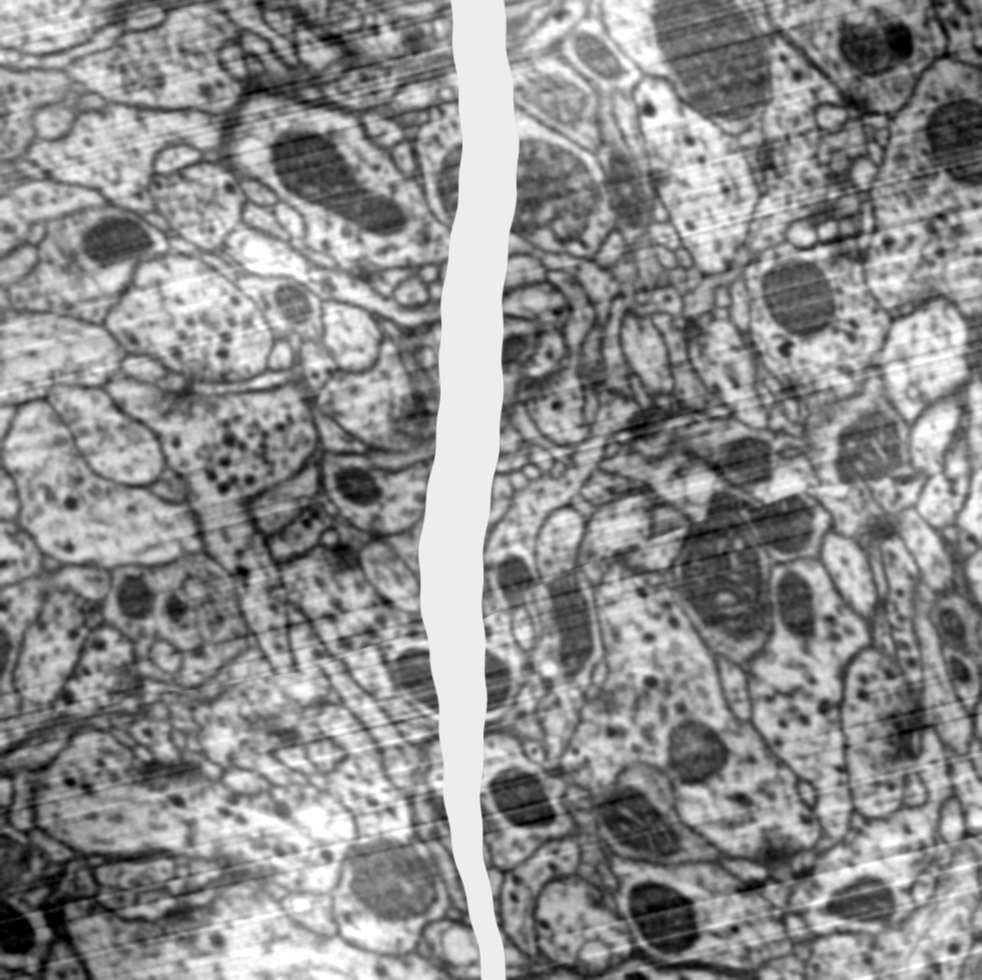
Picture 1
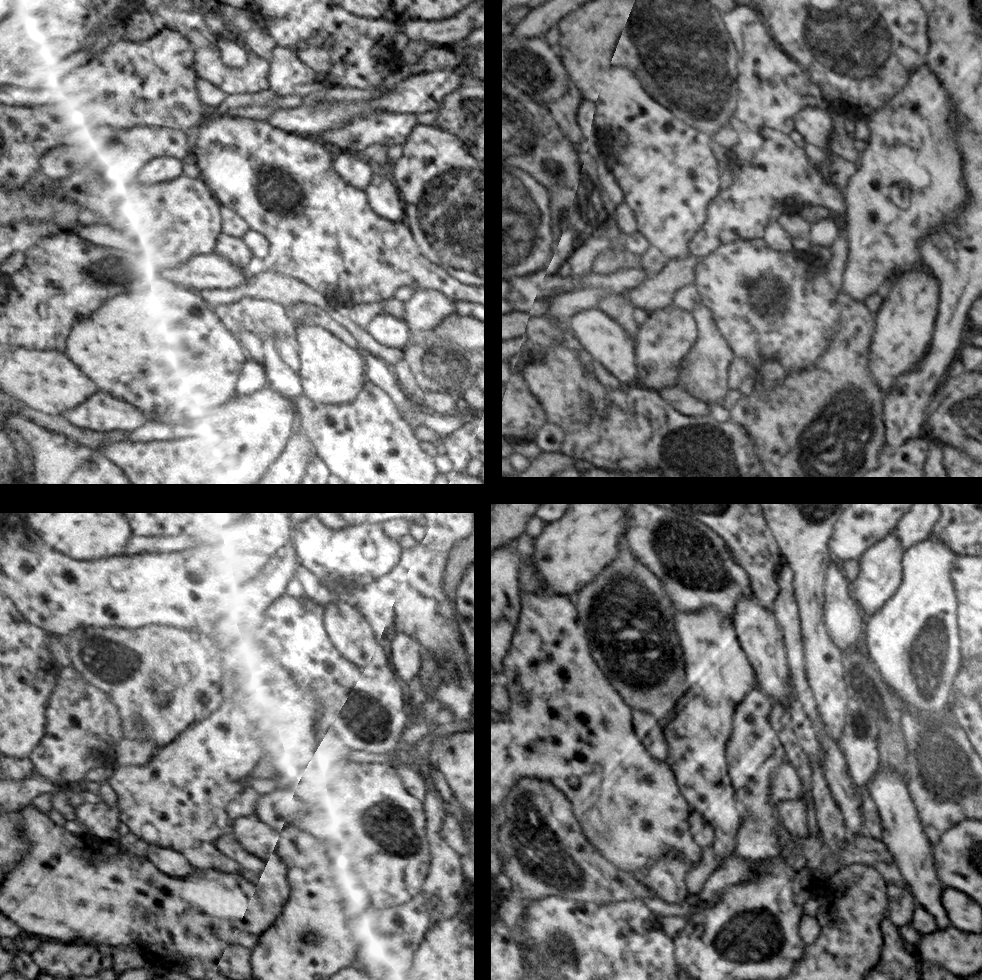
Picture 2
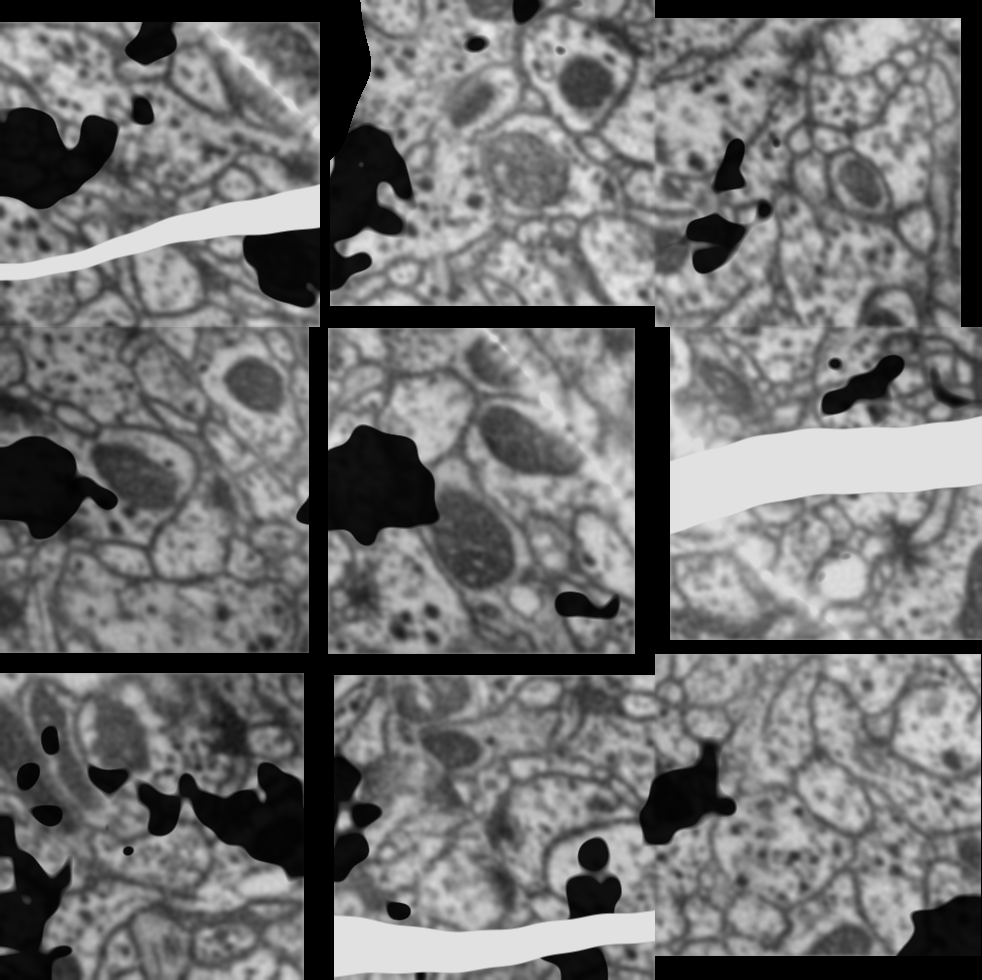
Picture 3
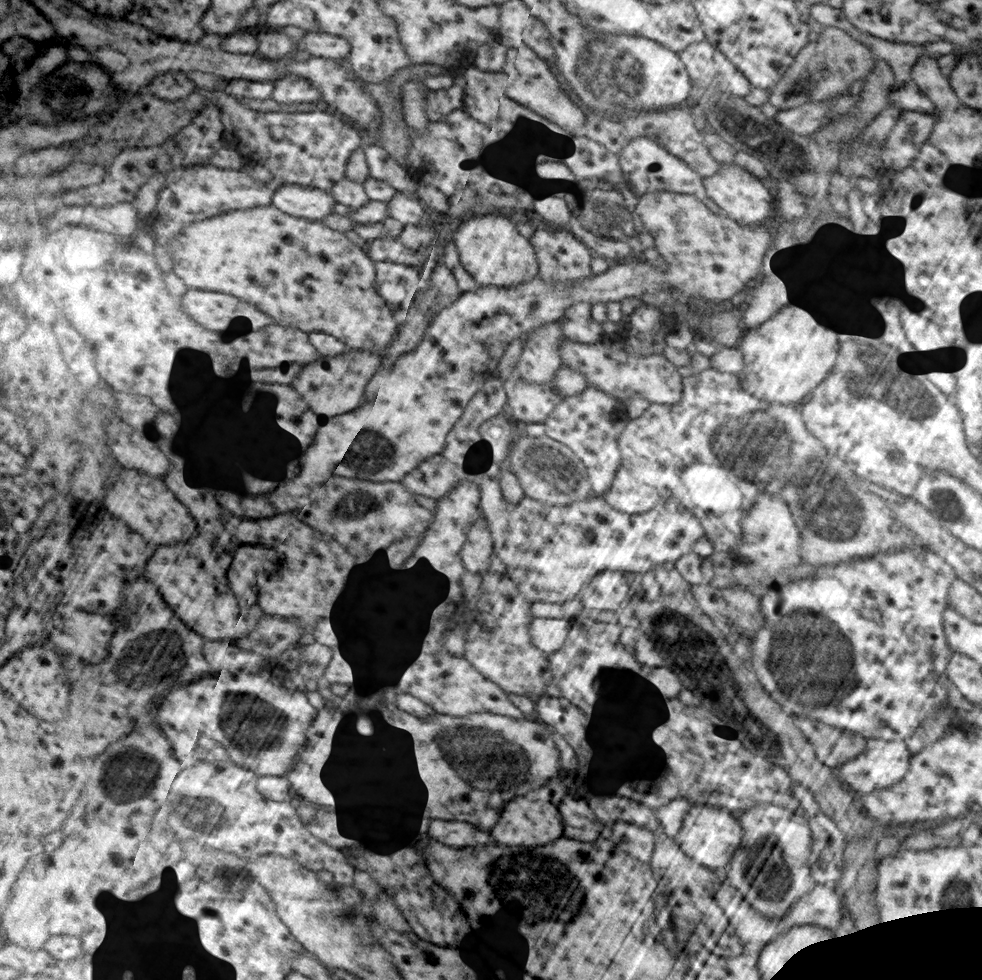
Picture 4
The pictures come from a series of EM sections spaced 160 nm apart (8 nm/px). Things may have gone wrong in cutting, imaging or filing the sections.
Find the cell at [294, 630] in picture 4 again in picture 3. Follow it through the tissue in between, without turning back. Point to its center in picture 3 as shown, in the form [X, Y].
[609, 3]

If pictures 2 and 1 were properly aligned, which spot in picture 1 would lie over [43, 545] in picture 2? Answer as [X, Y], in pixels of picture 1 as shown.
[91, 482]

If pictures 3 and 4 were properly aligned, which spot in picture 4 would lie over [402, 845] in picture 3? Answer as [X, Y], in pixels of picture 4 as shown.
[17, 221]

